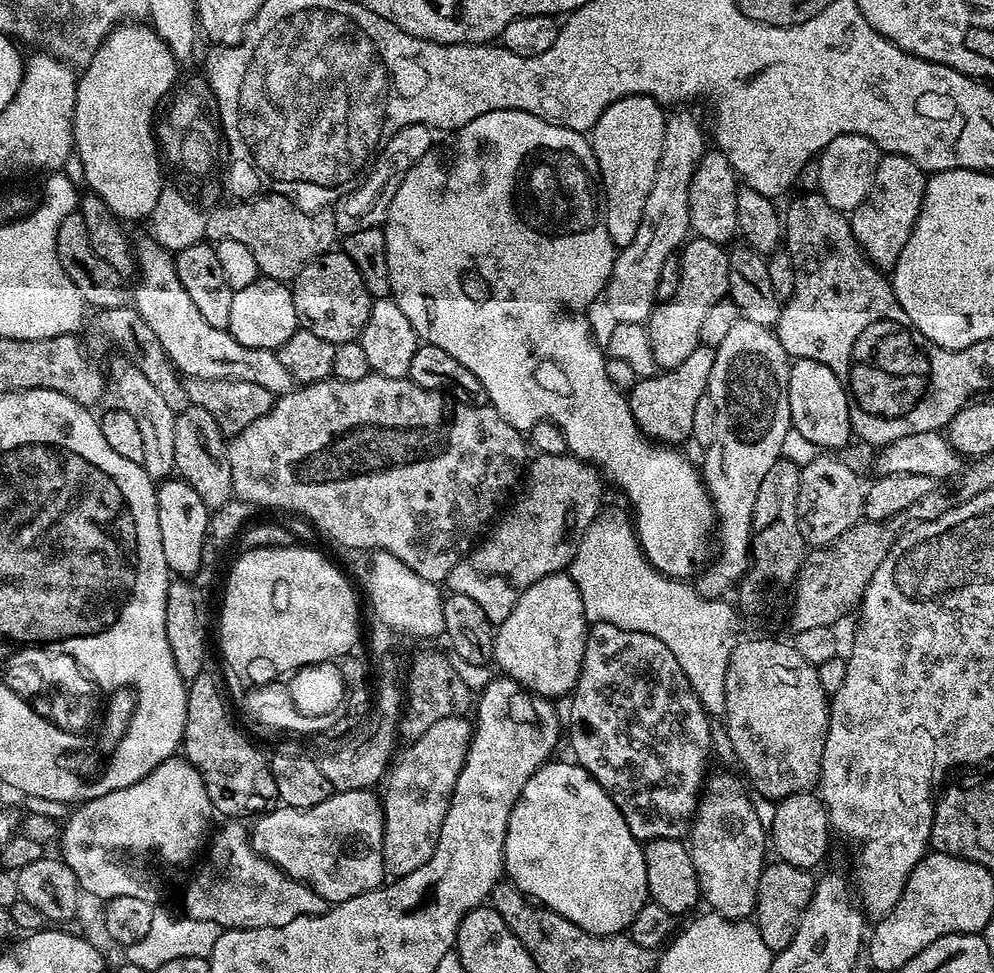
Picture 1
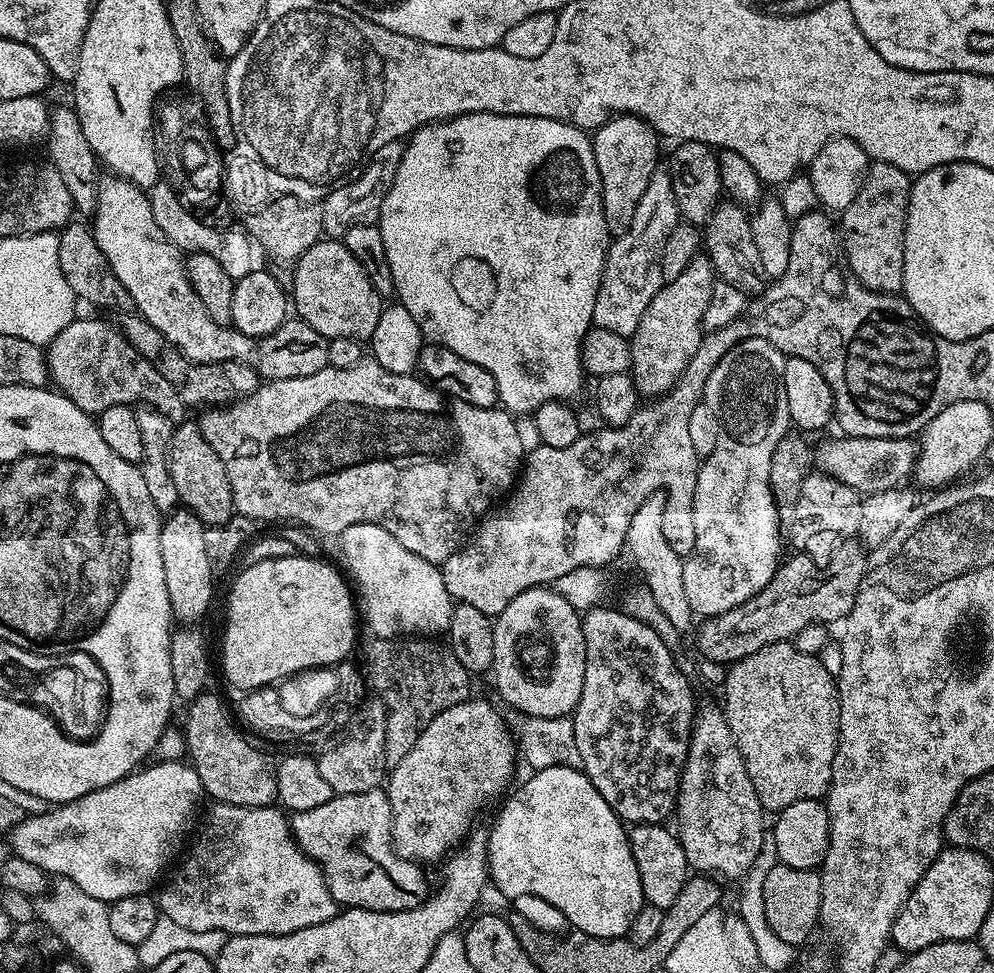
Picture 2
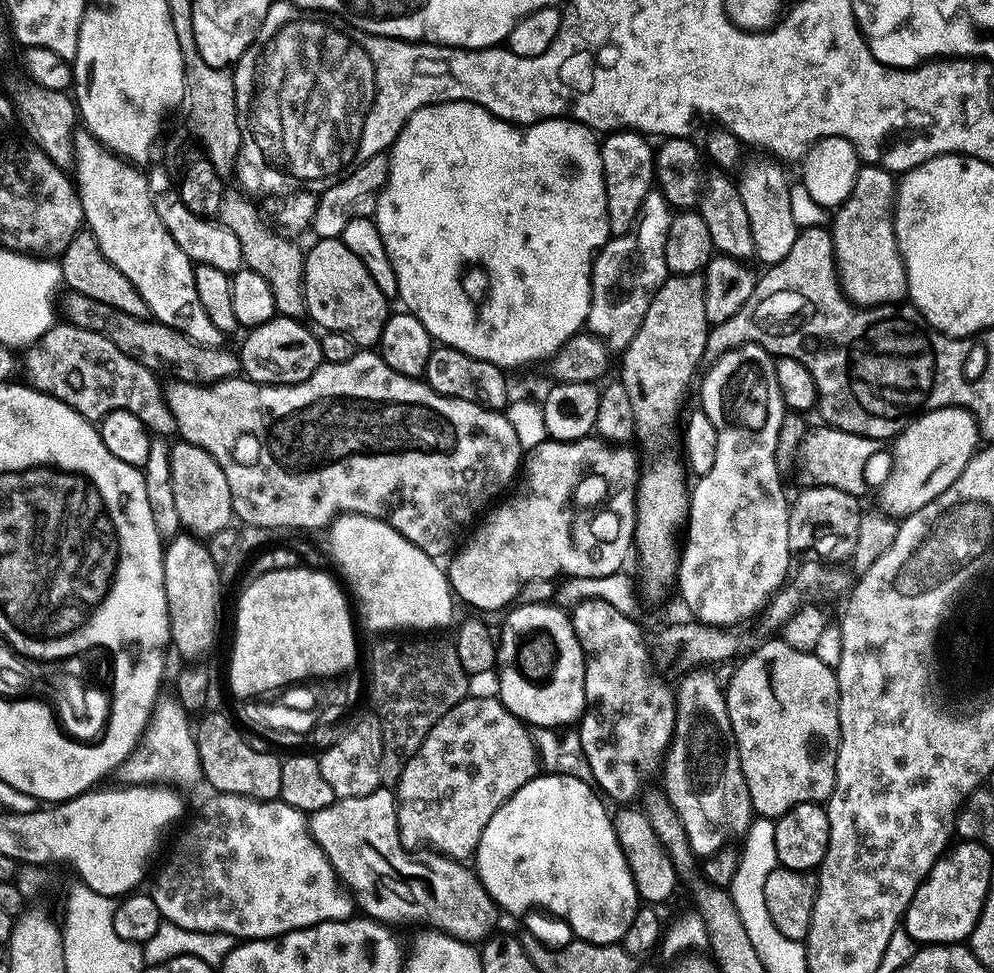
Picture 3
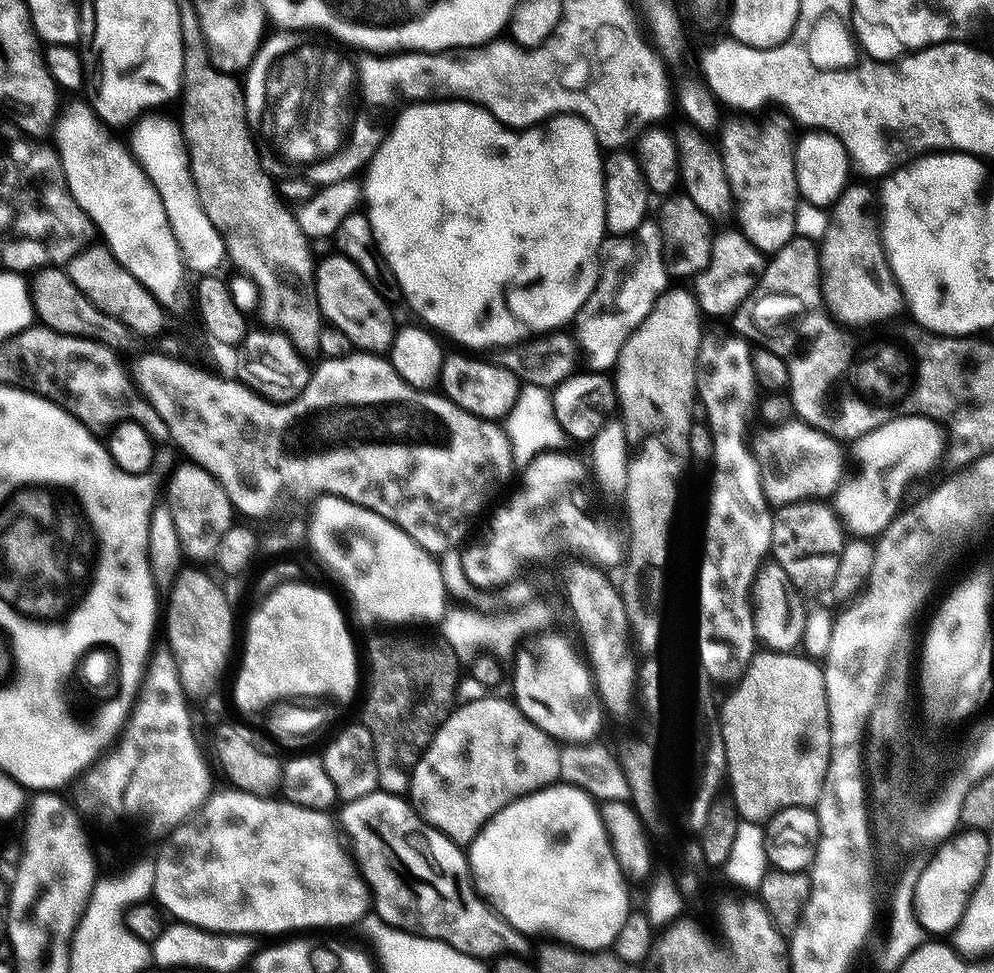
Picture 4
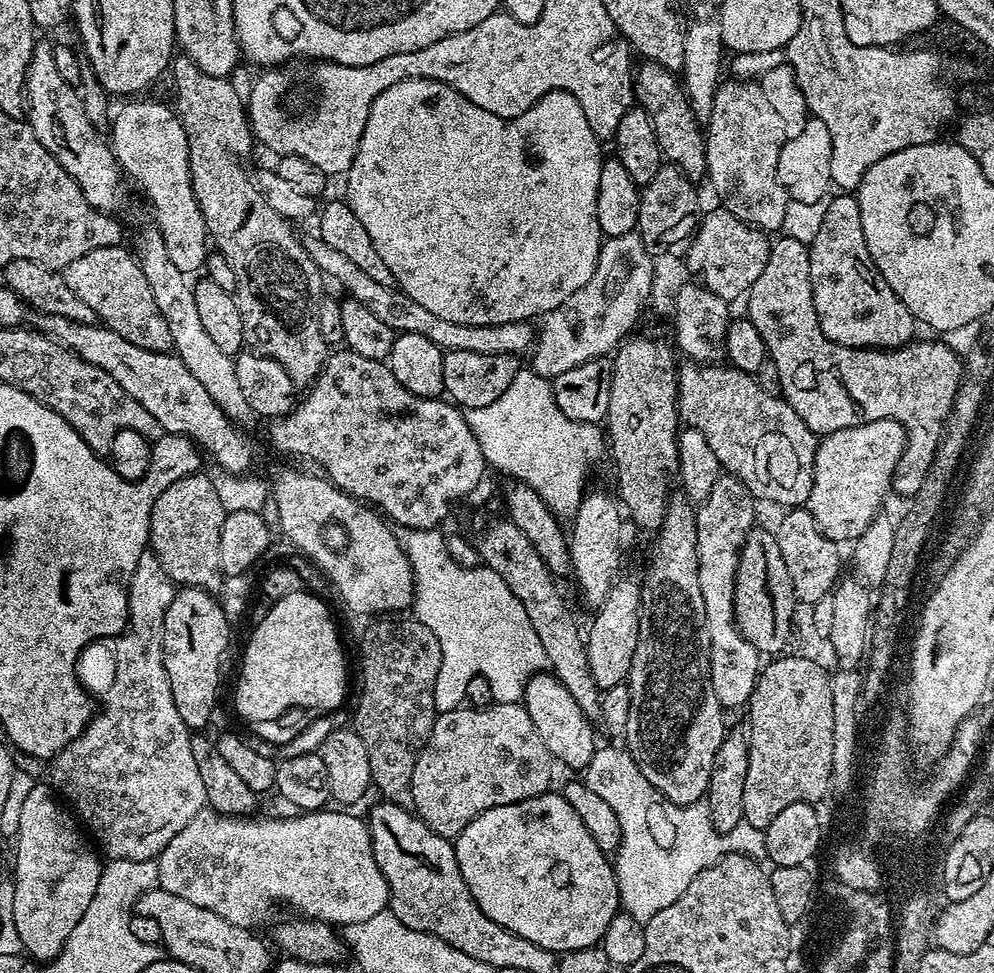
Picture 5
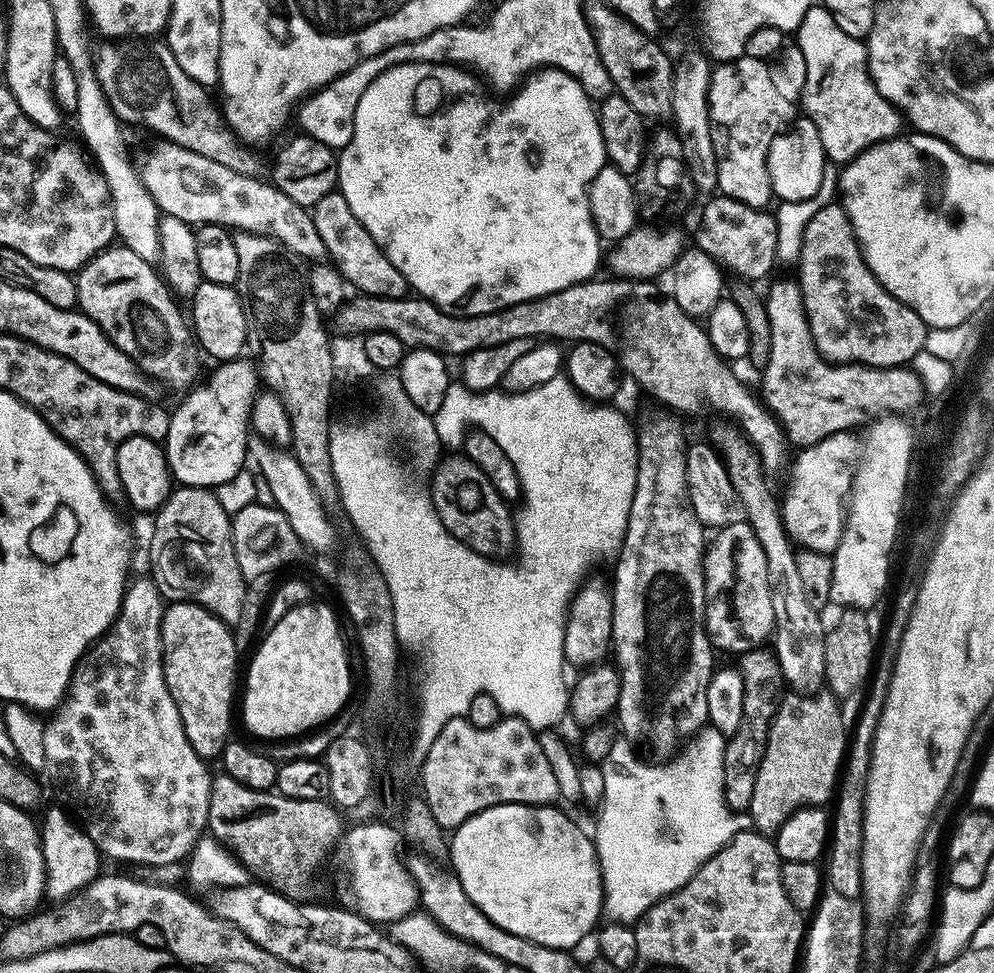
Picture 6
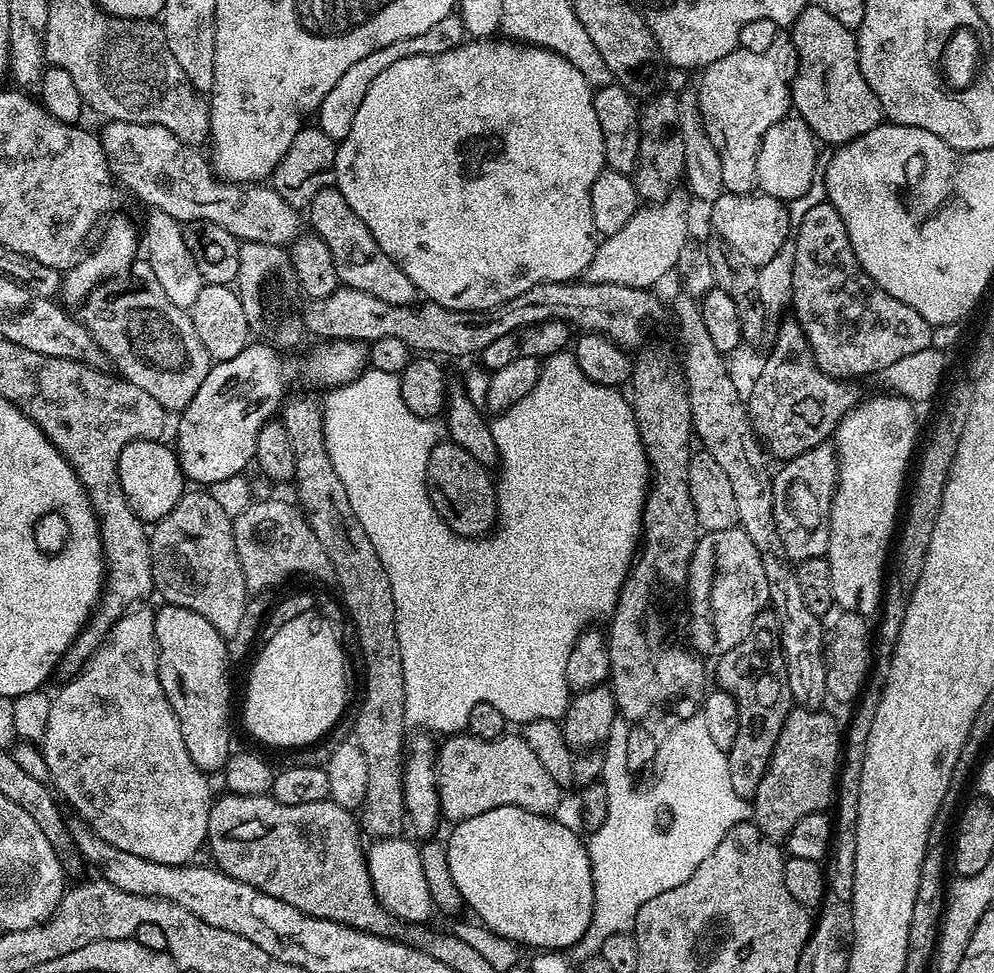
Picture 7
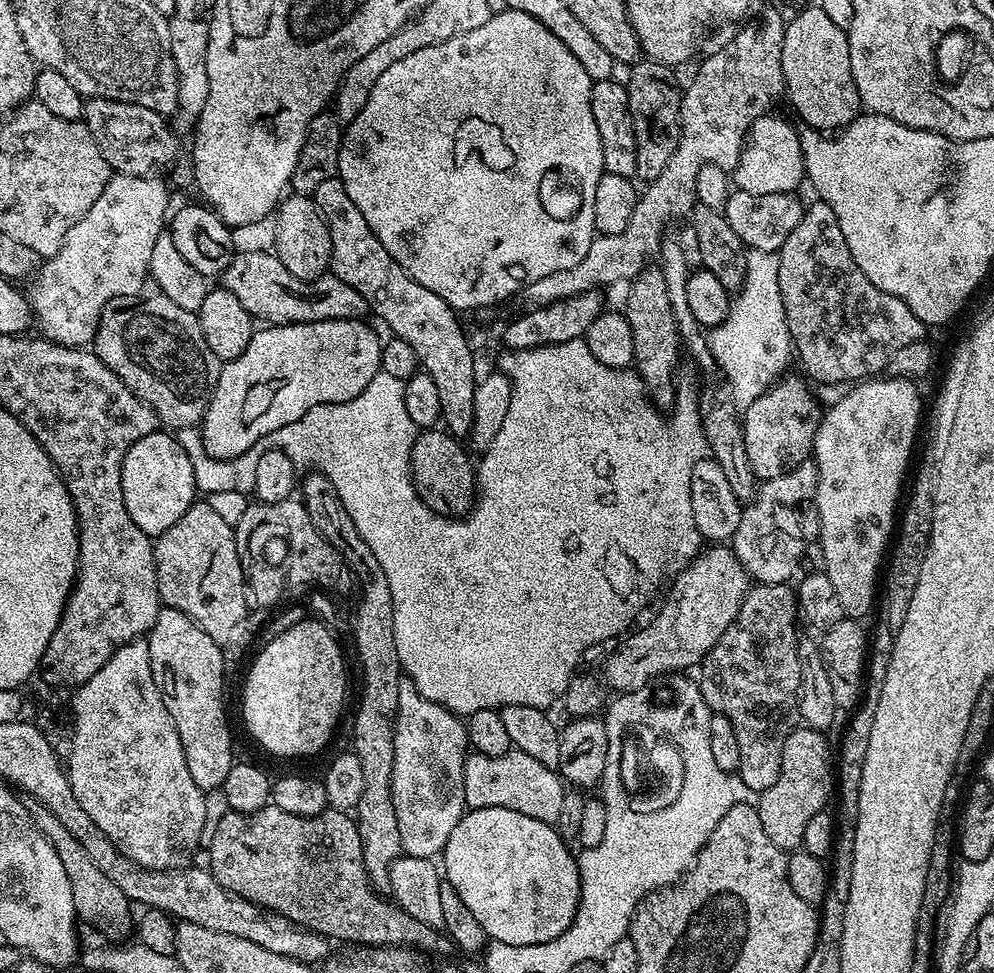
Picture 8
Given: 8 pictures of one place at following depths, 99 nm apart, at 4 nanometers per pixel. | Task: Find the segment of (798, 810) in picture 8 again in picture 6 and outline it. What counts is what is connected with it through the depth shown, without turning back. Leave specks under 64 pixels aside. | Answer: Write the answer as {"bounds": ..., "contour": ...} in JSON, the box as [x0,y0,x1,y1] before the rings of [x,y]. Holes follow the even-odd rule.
{"bounds":[747,690,846,838],"contour":[[[827,690],[815,694],[788,694],[781,699],[772,725],[768,731],[766,750],[758,766],[758,782],[754,782],[754,798],[750,798],[747,815],[752,818],[752,828],[772,838],[776,831],[800,808],[824,806],[833,799],[838,788],[838,777],[846,760],[846,726],[840,713],[841,701]]]}

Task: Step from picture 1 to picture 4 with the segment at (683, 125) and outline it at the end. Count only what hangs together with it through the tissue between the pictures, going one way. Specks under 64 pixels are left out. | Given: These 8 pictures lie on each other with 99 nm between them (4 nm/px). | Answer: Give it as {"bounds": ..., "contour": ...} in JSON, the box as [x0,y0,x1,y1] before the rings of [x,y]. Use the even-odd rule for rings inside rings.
{"bounds":[574,222,670,373],"contour":[[[645,222],[631,236],[609,235],[600,243],[600,273],[596,289],[586,298],[574,319],[574,341],[579,355],[588,359],[587,367],[593,372],[607,373],[615,369],[616,358],[626,338],[658,302],[670,284],[670,273],[664,265],[664,250],[660,226]]]}

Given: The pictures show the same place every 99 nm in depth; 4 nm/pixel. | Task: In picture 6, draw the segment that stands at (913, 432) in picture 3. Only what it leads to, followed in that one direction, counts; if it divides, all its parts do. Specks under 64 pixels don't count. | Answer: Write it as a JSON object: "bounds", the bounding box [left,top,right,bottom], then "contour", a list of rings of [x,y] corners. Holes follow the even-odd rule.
{"bounds":[782,432,862,554],"contour":[[[852,432],[830,434],[822,438],[822,442],[800,448],[791,461],[792,481],[788,484],[788,493],[782,496],[782,515],[789,537],[803,548],[832,554],[840,545],[846,530],[846,501],[862,456],[861,441],[854,437]]]}

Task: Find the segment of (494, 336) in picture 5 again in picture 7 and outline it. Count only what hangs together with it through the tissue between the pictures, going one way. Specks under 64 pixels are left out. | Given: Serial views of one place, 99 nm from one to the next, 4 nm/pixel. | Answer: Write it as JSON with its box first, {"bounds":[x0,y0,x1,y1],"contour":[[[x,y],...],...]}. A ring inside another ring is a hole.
{"bounds":[98,120,301,246],"contour":[[[110,120],[103,126],[105,128],[99,129],[98,135],[113,177],[119,183],[121,180],[142,203],[149,204],[147,206],[149,209],[170,214],[170,218],[181,222],[209,220],[222,226],[222,230],[230,230],[230,234],[234,234],[241,242],[249,240],[288,246],[301,235],[301,213],[294,206],[290,206],[286,198],[279,196],[271,186],[265,186],[260,182],[233,182],[217,176],[212,170],[211,163],[206,159],[205,153],[203,156],[193,145],[174,138],[170,130],[153,124],[121,120]]]}

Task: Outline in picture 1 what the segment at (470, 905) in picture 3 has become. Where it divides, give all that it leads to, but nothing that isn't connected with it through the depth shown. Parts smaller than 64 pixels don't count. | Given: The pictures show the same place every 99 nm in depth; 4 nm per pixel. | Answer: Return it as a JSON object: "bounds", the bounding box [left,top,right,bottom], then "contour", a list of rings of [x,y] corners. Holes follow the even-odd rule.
{"bounds":[250,790,385,905],"contour":[[[372,790],[333,791],[326,802],[309,808],[290,808],[277,806],[271,812],[255,817],[250,828],[252,848],[259,856],[265,856],[271,864],[276,864],[290,878],[310,887],[329,905],[341,904],[358,894],[366,894],[385,883],[384,851],[384,809],[382,800]]]}

